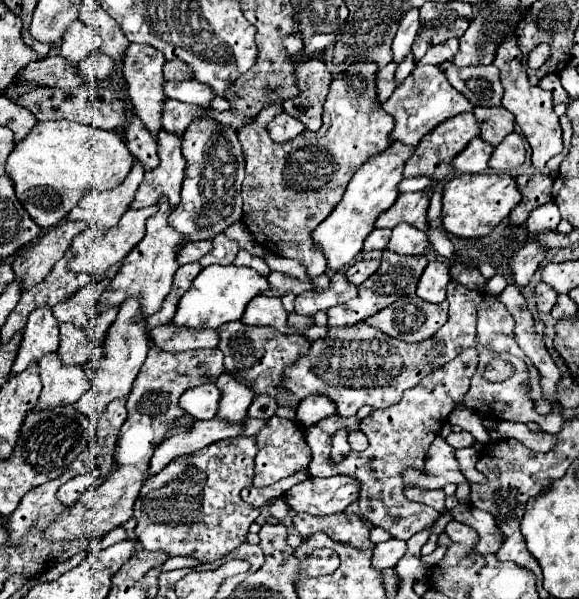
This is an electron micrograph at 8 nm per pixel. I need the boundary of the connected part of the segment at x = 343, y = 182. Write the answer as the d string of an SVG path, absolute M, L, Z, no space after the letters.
M364 63L332 81L324 103L324 125L318 131L304 131L284 143L274 143L266 133L266 125L258 119L238 131L246 159L246 179L242 183L244 223L268 253L300 261L310 279L326 269L322 253L312 245L312 229L340 203L354 171L390 145L388 135L394 121L376 101L376 71L372 63Z

